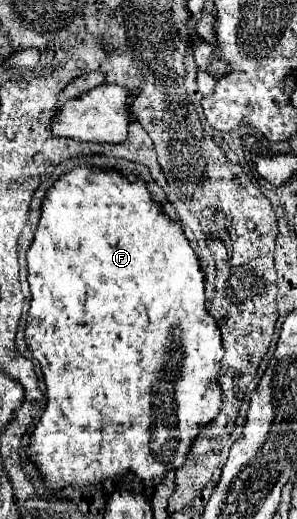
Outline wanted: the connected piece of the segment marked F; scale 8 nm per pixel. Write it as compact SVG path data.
M75 167L73 171L65 173L59 181L55 181L55 185L47 191L41 207L41 221L35 231L33 245L27 251L27 263L29 263L29 287L33 299L27 315L25 341L29 351L41 365L47 387L47 405L35 431L31 433L31 441L25 453L29 461L35 463L37 469L41 471L45 491L49 495L61 491L63 487L89 491L95 485L103 485L107 479L119 483L127 473L133 473L143 483L145 489L149 491L155 489L167 477L169 471L181 469L189 449L193 447L193 441L199 435L199 429L209 425L219 415L223 403L219 385L221 357L225 355L221 347L221 333L215 319L205 309L203 273L199 267L199 259L191 249L181 225L163 215L161 207L151 199L145 181L139 179L137 175L131 175L129 179L119 171L97 171L93 167Z

